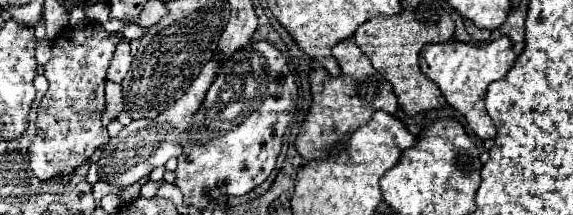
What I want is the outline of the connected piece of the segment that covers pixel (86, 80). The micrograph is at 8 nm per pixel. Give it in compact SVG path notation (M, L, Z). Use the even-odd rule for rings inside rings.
M89 23L83 29L67 29L65 35L59 35L53 41L53 57L45 65L45 77L49 81L49 89L39 105L37 137L29 145L29 165L35 173L35 177L39 177L41 181L71 173L81 161L91 157L99 145L105 145L109 141L107 129L101 125L101 115L105 111L105 93L103 93L105 71L109 67L115 47L117 47L117 37L109 35L97 23Z

